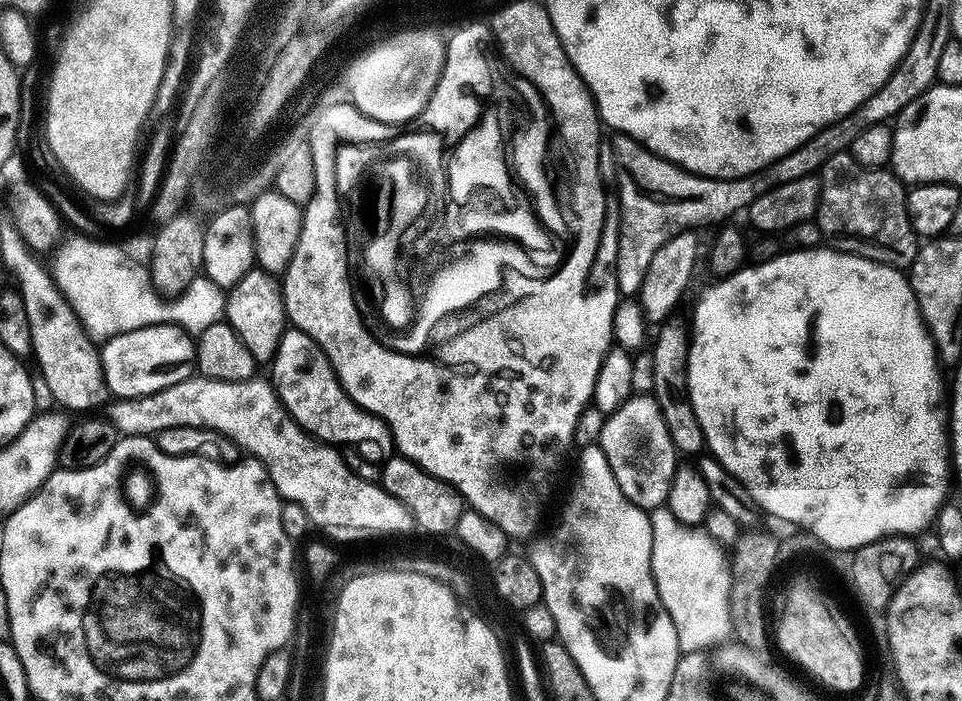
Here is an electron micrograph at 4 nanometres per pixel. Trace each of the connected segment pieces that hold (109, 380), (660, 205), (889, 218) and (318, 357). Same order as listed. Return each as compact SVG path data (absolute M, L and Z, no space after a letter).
M151 322L142 325L141 328L132 329L129 332L120 332L116 336L107 337L100 348L100 359L104 361L104 382L109 393L113 392L116 398L132 398L141 391L136 379L147 372L156 372L159 368L176 368L179 364L192 364L196 359L195 339L179 323L157 324Z
M618 132L613 136L621 224L617 260L612 263L612 271L616 276L617 291L623 297L639 293L646 266L674 231L694 228L706 220L716 220L738 209L747 209L756 197L771 187L793 180L790 176L780 176L780 160L749 176L701 176L651 152L629 134Z
M841 154L831 156L824 163L823 168L819 169L818 179L818 225L821 233L873 240L900 256L915 257L918 251L918 235L909 216L905 185L895 172L887 167L865 168L857 164L851 155Z
M292 326L282 334L270 367L270 379L289 415L306 430L321 428L321 432L318 432L321 441L340 446L344 440L344 432L350 431L351 428L372 444L382 443L384 436L386 440L385 425L348 396L348 391L340 384L327 354L316 344L316 339L301 328Z

